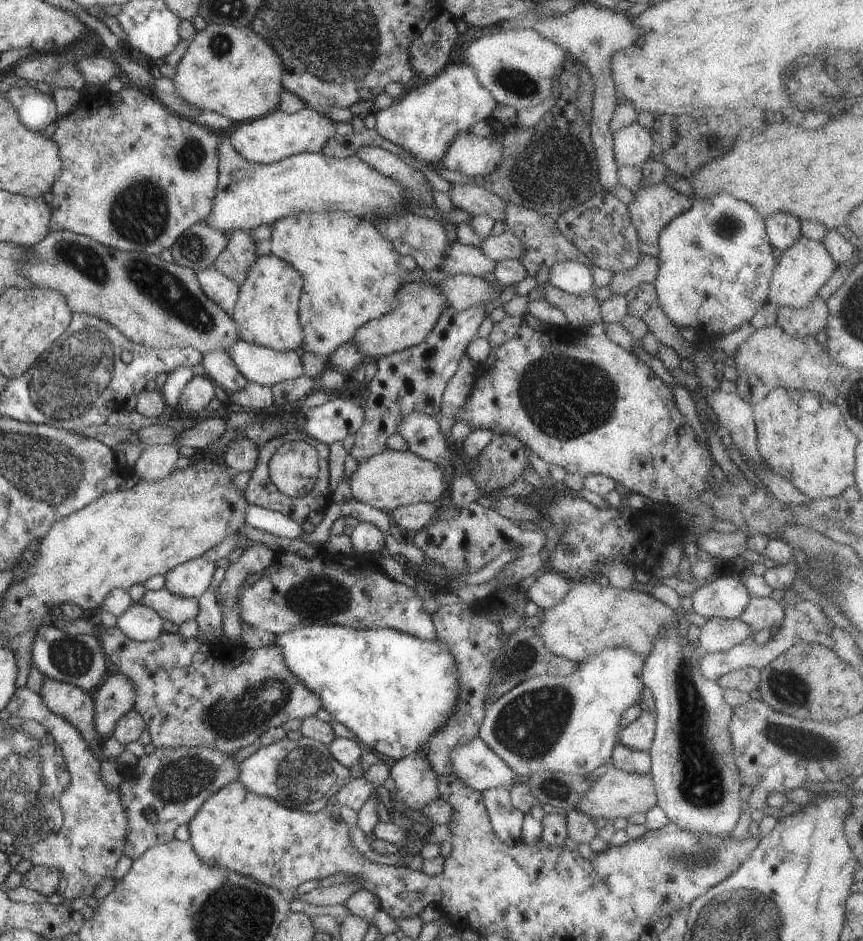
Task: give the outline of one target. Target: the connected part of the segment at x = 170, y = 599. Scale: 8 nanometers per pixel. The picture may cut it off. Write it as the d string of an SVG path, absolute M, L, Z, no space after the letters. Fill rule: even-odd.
M166 588L160 590L146 590L144 596L138 600L138 604L148 606L168 622L174 622L176 626L196 618L199 614L199 600L176 596Z

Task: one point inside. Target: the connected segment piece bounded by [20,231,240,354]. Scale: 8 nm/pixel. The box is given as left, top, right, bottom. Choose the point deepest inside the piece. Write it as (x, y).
(158, 304)

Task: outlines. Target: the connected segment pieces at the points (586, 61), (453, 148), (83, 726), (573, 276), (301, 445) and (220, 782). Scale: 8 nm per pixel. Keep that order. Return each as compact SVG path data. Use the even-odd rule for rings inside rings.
M584 1L575 10L568 13L540 14L540 12L524 12L500 22L498 28L514 30L514 28L532 28L538 34L550 38L560 46L566 48L571 59L580 62L592 76L594 81L594 100L592 100L591 136L598 158L598 176L600 189L610 191L618 186L617 164L614 156L613 134L610 132L610 119L616 107L617 97L614 89L613 74L610 74L610 60L619 50L624 50L646 34L644 28L634 26L632 18L626 13L616 12L614 9L602 7L599 4Z
M460 132L446 148L441 166L469 177L492 174L502 162L500 138L502 136L486 138Z
M44 676L40 695L43 696L48 710L76 726L84 742L99 757L105 739L96 734L95 700L92 700L90 694L68 682L58 682Z
M576 261L556 263L550 269L548 282L565 294L582 297L587 293L592 293L595 288L590 269Z
M286 442L269 463L272 483L288 497L301 498L313 490L319 474L317 451L306 442Z
M156 747L152 754L144 754L137 758L136 766L129 772L123 773L122 783L118 786L122 806L126 808L128 818L128 830L126 830L126 842L124 843L124 856L135 861L151 846L170 842L174 839L174 831L178 826L190 822L200 808L216 792L224 786L237 780L239 763L234 763L232 756L224 755L218 750L203 747Z

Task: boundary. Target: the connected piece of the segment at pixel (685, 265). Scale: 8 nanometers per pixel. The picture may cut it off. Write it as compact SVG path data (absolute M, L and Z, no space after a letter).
M725 193L717 195L712 199L694 201L690 210L668 222L659 236L659 269L654 287L661 312L676 328L692 328L694 331L702 330L702 334L706 334L706 336L718 336L718 334L726 336L738 331L750 323L756 312L768 302L769 283L772 279L774 268L777 266L772 248L766 235L765 220L760 217L760 214L756 213L755 209L752 209L752 206L746 206L746 202L738 201Z

